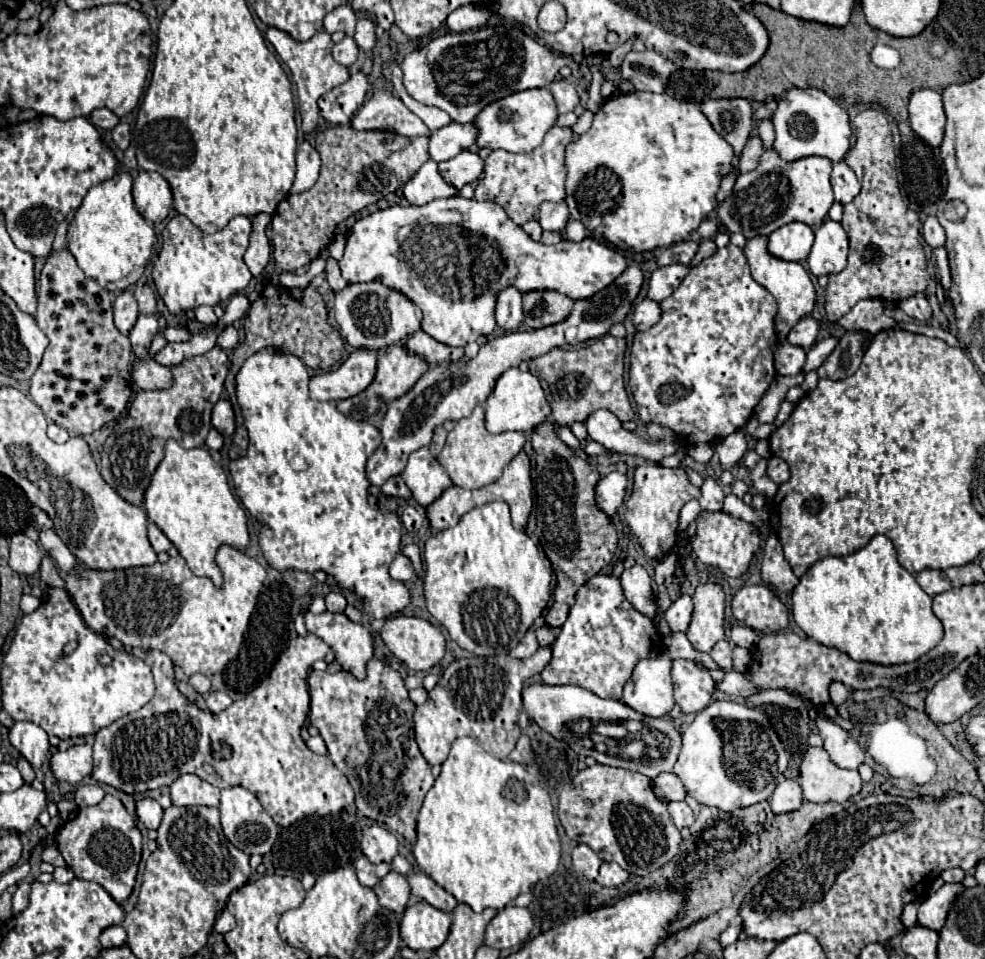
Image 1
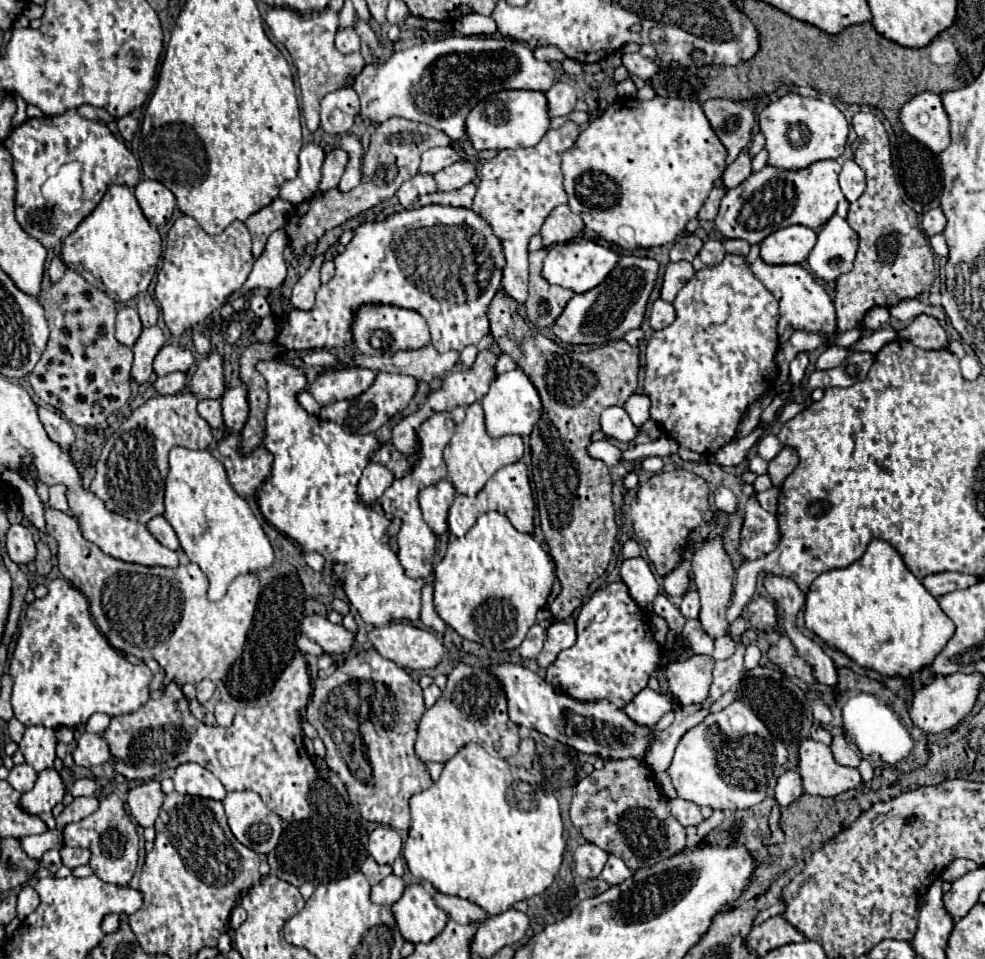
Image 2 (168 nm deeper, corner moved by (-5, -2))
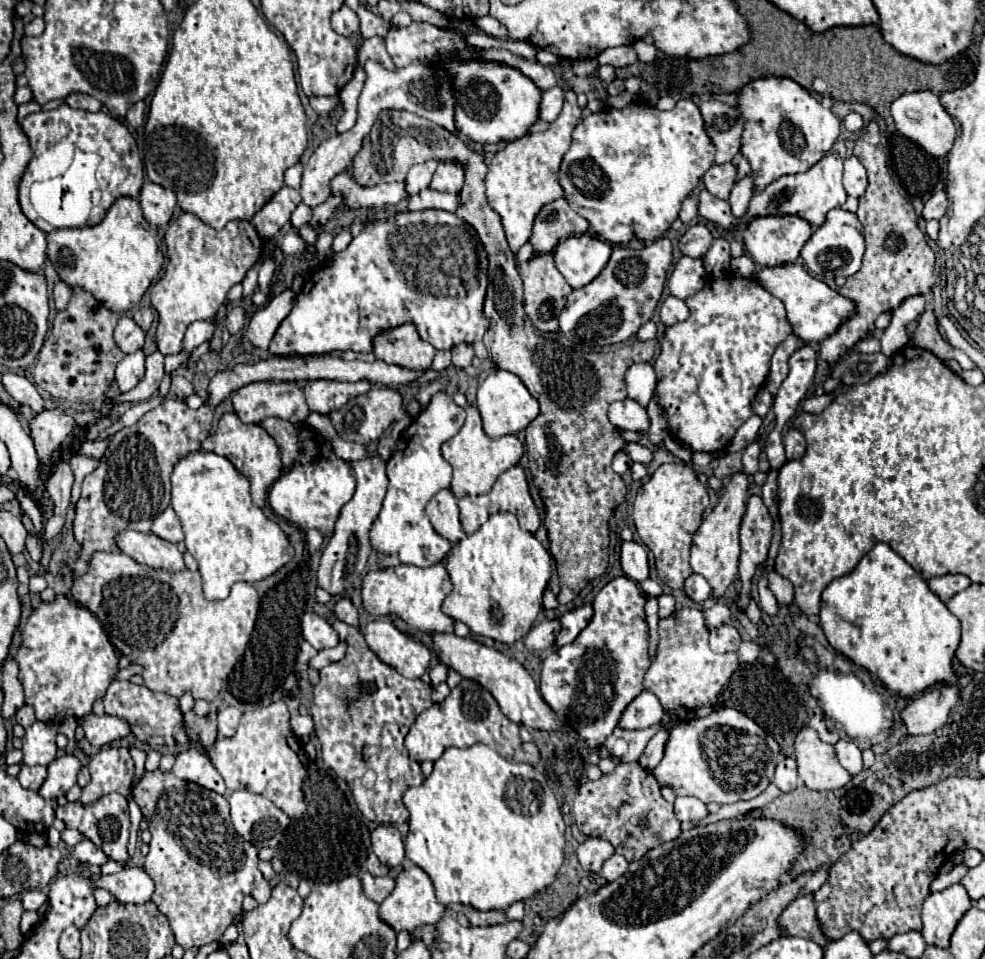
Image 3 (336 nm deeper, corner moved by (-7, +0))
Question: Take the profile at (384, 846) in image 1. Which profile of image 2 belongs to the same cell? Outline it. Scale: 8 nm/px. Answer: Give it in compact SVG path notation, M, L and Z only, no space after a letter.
M380 826L370 834L368 852L374 856L378 864L392 864L400 856L400 850L402 850L402 840L396 830Z

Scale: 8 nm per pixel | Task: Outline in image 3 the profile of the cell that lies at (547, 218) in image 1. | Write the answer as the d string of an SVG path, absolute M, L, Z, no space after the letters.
M564 198L546 204L536 220L534 220L534 234L530 242L534 244L534 250L538 254L548 254L554 250L558 240L570 238L570 236L580 236L586 234L588 230L588 220L576 214Z

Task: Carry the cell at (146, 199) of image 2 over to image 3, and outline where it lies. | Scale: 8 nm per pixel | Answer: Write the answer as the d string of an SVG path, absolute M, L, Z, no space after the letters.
M144 182L140 190L140 206L142 206L144 218L152 226L166 226L176 206L176 194L172 190L162 188L160 184Z

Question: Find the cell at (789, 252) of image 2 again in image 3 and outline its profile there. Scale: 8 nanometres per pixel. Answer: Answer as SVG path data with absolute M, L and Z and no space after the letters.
M768 216L768 218L756 218L746 226L744 246L746 246L746 252L750 252L750 256L756 264L760 264L760 266L780 266L780 264L794 262L800 256L806 240L810 240L810 236L812 236L810 224L802 218L798 218L798 216L782 216L782 218Z

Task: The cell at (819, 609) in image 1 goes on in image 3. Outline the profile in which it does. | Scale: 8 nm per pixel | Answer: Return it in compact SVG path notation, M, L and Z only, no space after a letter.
M878 542L850 572L836 580L832 580L824 592L820 602L820 626L838 652L848 656L854 664L864 666L868 672L876 674L888 690L900 696L914 696L936 682L960 684L960 678L952 672L954 650L960 642L960 622L946 608L946 604L928 588L926 580L888 544Z

